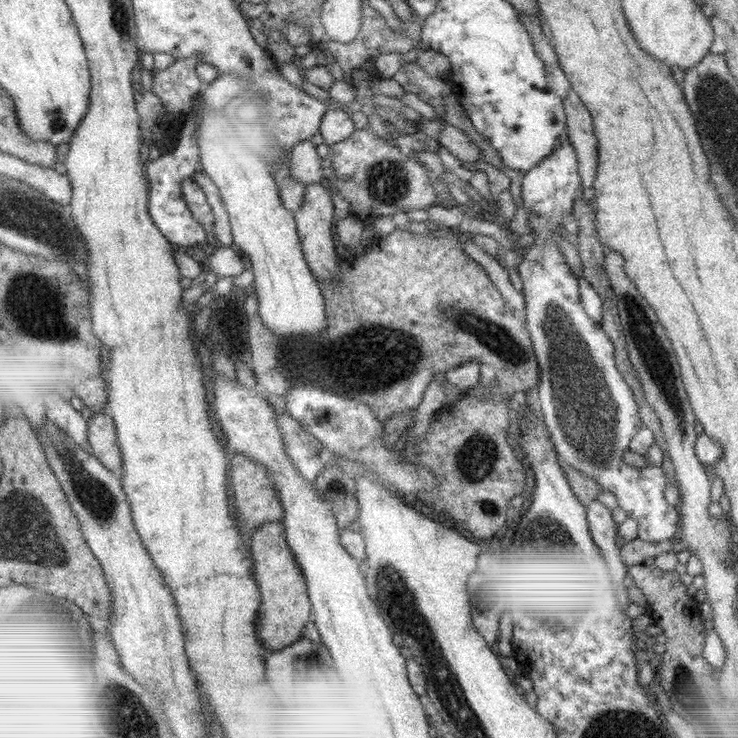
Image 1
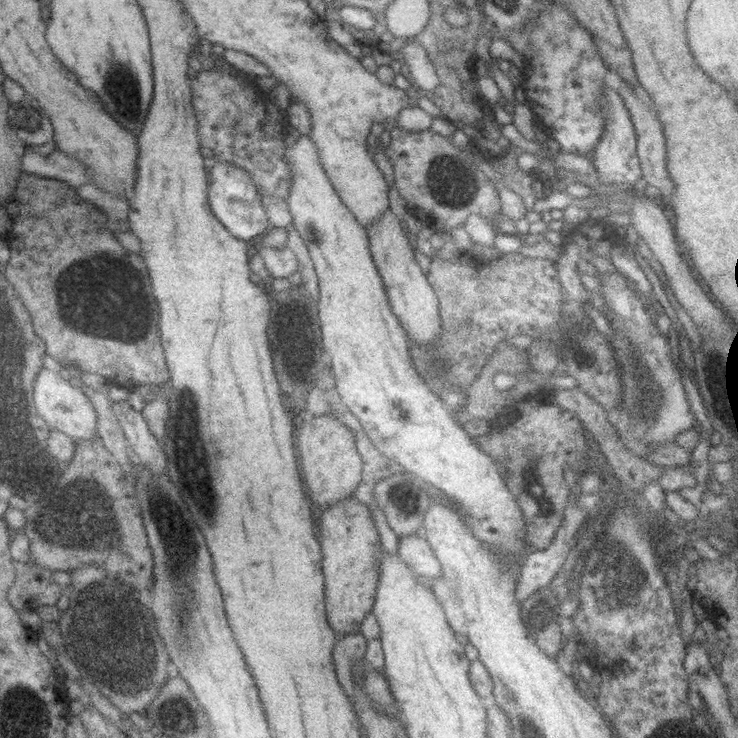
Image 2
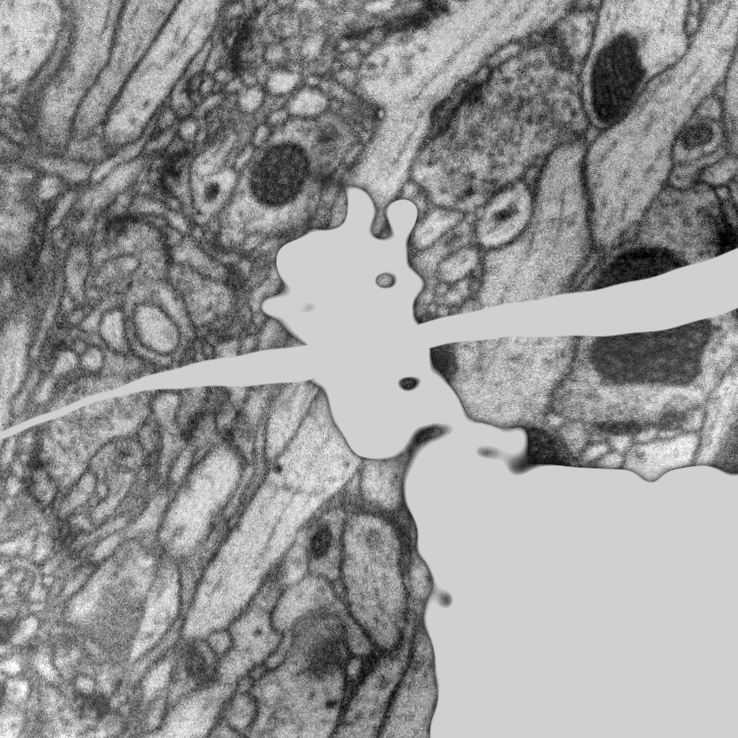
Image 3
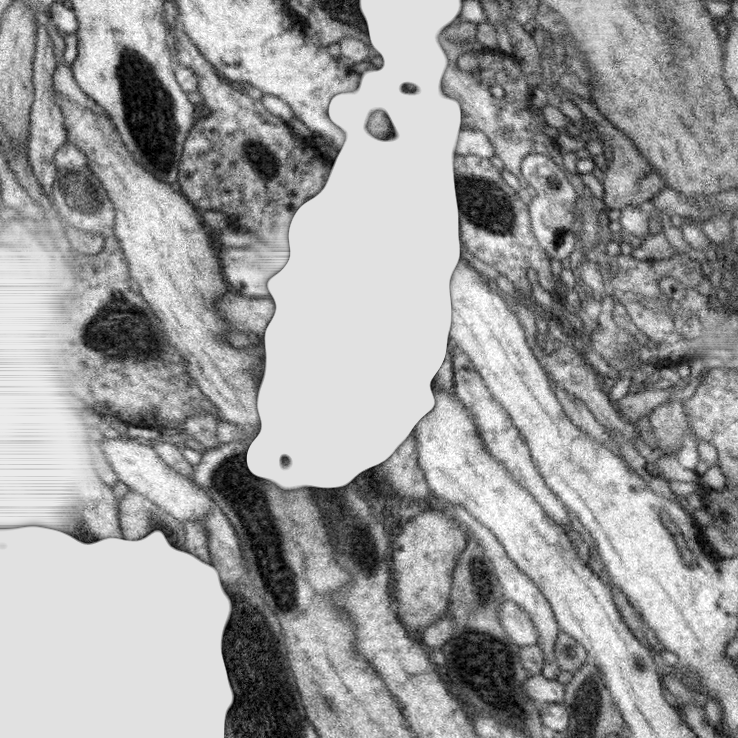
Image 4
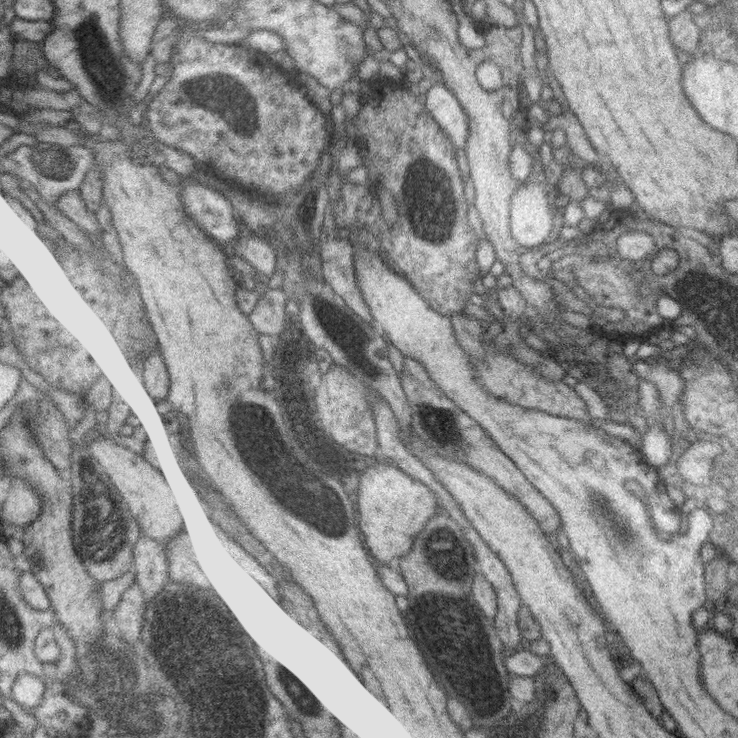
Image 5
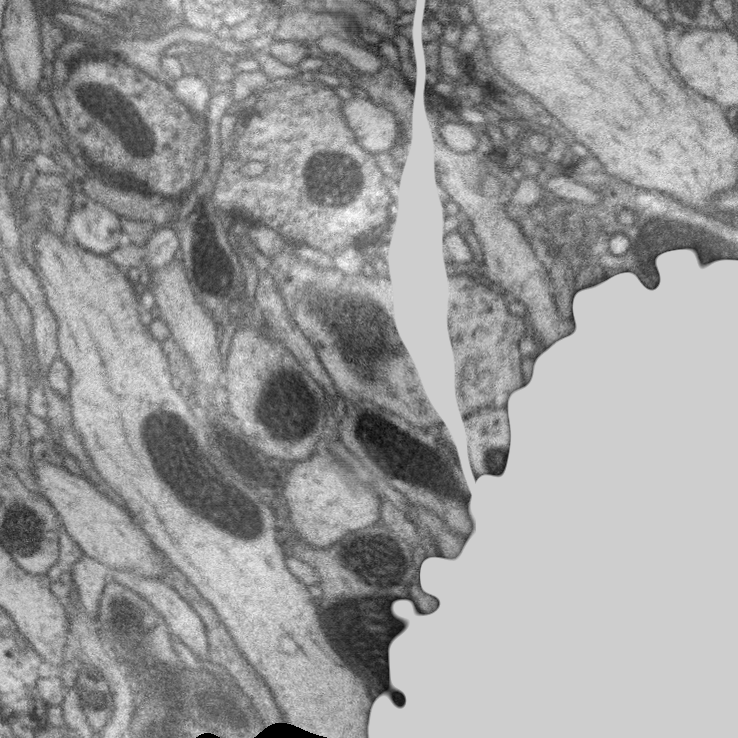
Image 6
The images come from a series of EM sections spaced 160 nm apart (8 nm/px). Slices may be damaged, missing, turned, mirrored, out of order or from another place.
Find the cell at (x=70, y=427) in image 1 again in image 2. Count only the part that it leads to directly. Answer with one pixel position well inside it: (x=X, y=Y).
(x=141, y=441)

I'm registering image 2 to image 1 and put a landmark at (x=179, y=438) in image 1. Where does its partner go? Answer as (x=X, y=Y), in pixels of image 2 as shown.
(x=240, y=432)

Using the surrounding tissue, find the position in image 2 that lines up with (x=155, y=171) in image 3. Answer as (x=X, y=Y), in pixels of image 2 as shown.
(x=576, y=179)

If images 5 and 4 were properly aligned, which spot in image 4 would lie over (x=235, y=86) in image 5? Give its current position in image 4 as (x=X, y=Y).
(x=262, y=147)

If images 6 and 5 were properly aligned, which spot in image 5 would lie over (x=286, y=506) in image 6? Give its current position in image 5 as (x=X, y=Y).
(x=364, y=495)

